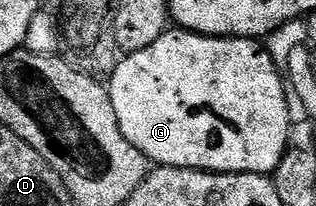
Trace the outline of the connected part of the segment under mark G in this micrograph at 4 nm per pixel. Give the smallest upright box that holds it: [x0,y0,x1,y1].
[107,28,290,176]

